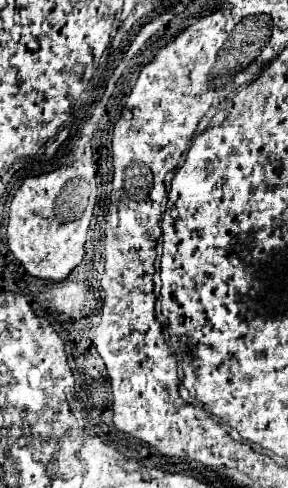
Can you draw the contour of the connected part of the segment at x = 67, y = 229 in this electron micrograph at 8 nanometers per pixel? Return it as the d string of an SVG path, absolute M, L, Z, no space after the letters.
M70 152L68 164L48 174L28 176L22 182L12 198L6 230L12 254L20 260L30 276L60 282L82 262L96 196L100 196L100 178L96 178L96 172L92 172L88 152Z

